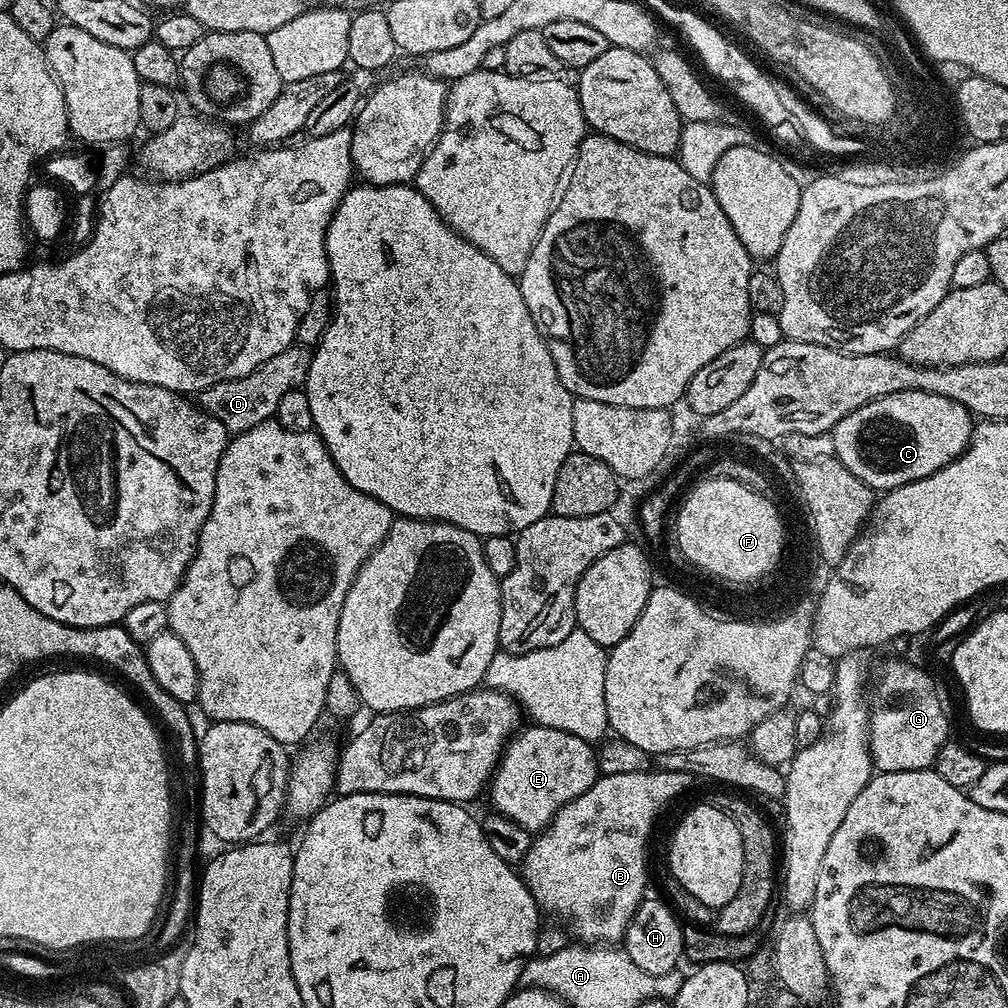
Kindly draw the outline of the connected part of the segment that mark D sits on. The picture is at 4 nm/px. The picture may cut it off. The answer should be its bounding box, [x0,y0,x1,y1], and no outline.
[197,344,311,434]

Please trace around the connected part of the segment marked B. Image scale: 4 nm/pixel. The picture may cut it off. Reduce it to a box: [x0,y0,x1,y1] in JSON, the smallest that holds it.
[522,770,690,946]

